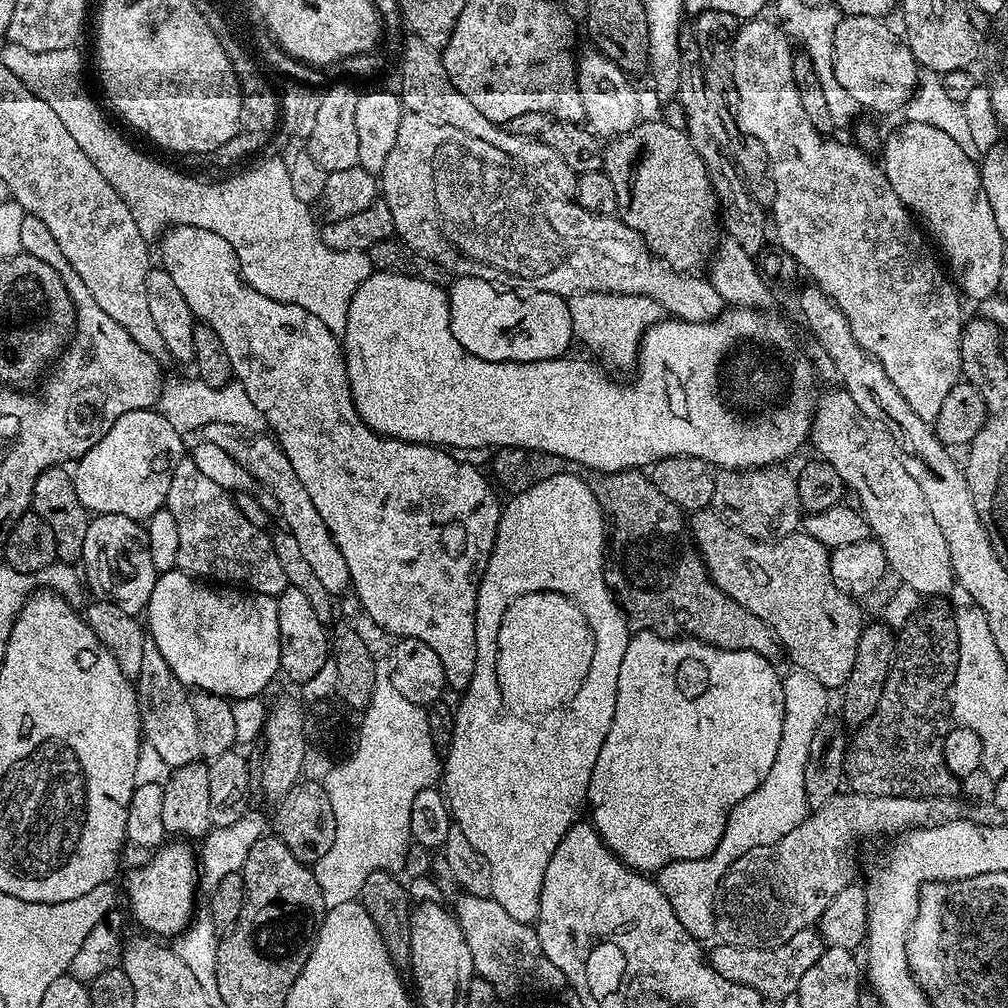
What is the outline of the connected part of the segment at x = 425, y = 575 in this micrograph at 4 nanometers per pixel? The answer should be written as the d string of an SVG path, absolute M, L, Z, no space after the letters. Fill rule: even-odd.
M177 224L169 227L160 237L158 247L160 247L159 263L166 270L166 274L174 278L174 283L177 284L182 298L186 298L186 306L190 306L192 315L197 321L209 324L214 334L222 338L222 346L226 346L226 354L232 363L233 377L243 386L246 394L250 394L250 402L254 402L254 406L264 417L265 425L269 429L272 427L271 435L286 454L286 458L290 458L290 466L294 466L294 474L298 474L298 482L306 486L310 494L310 502L314 502L318 514L322 514L322 522L326 522L338 550L342 550L342 556L346 558L352 578L351 585L353 591L356 590L354 596L362 612L365 612L382 631L389 632L390 635L396 636L395 638L418 638L426 642L426 646L430 646L434 654L438 654L438 659L442 661L449 689L471 689L476 665L476 599L480 589L480 579L488 565L492 547L496 544L496 531L502 511L501 501L496 501L496 496L492 493L493 485L489 477L487 475L484 477L480 473L483 471L475 464L459 464L455 455L443 447L431 444L408 444L404 440L389 440L375 432L370 426L366 426L366 422L354 406L354 398L348 381L348 367L344 361L344 350L338 337L317 316L302 310L302 306L266 298L266 294L262 294L247 283L240 271L240 263L230 242L226 242L222 234L214 234L198 226Z

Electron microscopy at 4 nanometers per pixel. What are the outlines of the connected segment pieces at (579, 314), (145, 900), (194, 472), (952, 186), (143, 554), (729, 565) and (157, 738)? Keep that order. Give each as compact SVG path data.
M582 292L568 300L568 309L572 319L572 334L577 341L580 340L593 352L601 365L612 368L628 368L637 363L640 355L640 344L644 340L648 329L659 324L665 319L666 312L658 302L654 302L649 296L619 296L613 292Z
M168 842L159 850L153 851L152 861L134 869L128 876L128 904L132 907L132 916L148 931L145 933L156 938L179 936L188 929L197 911L196 884L198 888L198 881L202 876L197 853L191 843L172 843L176 844Z
M183 458L173 470L166 507L172 512L178 524L176 568L179 571L187 576L203 578L208 582L243 586L245 589L261 592L267 596L277 597L289 587L286 574L282 570L282 562L278 562L278 554L274 554L271 535L265 529L254 526L249 519L244 518L242 510L236 505L233 493L223 489L212 479L206 478L191 458Z
M908 120L901 128L893 130L882 144L882 171L894 186L894 194L902 198L902 202L913 217L926 229L927 235L940 243L939 251L944 251L947 271L957 289L973 302L979 302L997 295L1001 291L1002 262L1006 258L1006 241L998 230L998 222L994 222L994 210L990 206L990 198L986 198L986 190L982 186L980 170L975 159L968 157L950 134L938 130L935 126L924 122Z
M116 513L96 514L89 519L86 543L82 545L82 576L93 597L108 600L118 606L118 610L139 617L148 607L157 575L154 562L151 561L148 529L141 521Z
M716 510L691 513L690 536L708 567L708 575L712 581L727 596L734 598L738 606L762 618L764 625L776 635L781 649L796 663L793 665L799 671L814 674L814 678L818 678L824 688L843 689L844 683L850 678L850 670L854 670L854 658L866 620L860 617L860 608L856 605L859 603L847 592L841 592L832 581L832 557L828 547L803 530L794 531L789 536L756 540L729 526L723 515Z
M151 638L145 639L142 646L142 670L138 677L138 695L143 739L154 746L154 750L158 750L158 755L168 763L169 769L187 764L190 760L200 760L202 753L198 738L198 721L194 718L189 689L185 688L182 682L178 682L174 670L170 670L170 666L166 666L166 658L162 658L162 654L158 654L158 646L154 646Z

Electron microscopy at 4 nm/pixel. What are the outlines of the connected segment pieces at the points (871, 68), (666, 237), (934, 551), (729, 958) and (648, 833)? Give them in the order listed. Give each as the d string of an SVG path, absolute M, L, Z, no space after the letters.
M844 16L836 27L832 43L832 75L839 87L850 90L861 109L873 108L876 112L899 113L917 89L918 65L907 43L899 35L896 37L891 26L884 23L888 22L875 16Z
M647 120L603 145L602 171L614 182L619 219L644 239L659 260L688 274L709 259L717 243L716 192L687 131L664 120Z
M837 386L833 392L828 392L816 401L816 410L812 417L810 433L811 447L816 447L815 455L825 460L838 474L842 474L845 485L853 488L861 496L861 506L864 520L868 524L871 535L882 546L888 567L901 581L905 588L924 596L940 596L954 588L950 550L946 546L946 538L942 538L942 529L934 522L934 514L930 514L930 505L926 502L918 482L914 482L910 470L906 470L906 462L890 434L885 428L875 424L862 410L858 410L858 402L850 398L843 387Z
M815 927L798 930L798 934L790 938L790 942L782 942L782 946L773 948L739 948L723 942L717 945L717 948L710 952L712 969L730 982L750 986L750 990L754 990L768 1002L779 1002L793 995L806 975L806 970L810 970L810 966L818 962L826 947Z
M638 632L629 635L626 654L622 654L622 666L618 666L618 698L614 702L614 722L610 722L610 734L606 734L606 742L602 742L602 750L598 754L598 762L594 762L594 774L590 778L587 798L587 803L589 805L593 804L593 806L596 807L592 812L592 817L590 817L591 823L594 825L597 834L604 839L604 844L623 864L627 864L629 868L637 872L655 874L659 872L661 868L665 868L667 864L675 860L697 860L698 858L706 858L718 846L718 842L726 830L726 822L730 818L730 810L734 810L734 806L738 806L738 802L742 802L742 798L749 796L766 778L766 774L770 774L770 766L774 766L774 758L778 755L778 746L782 742L784 682L781 673L776 673L776 667L777 665L773 663L773 661L766 659L762 654L754 654L750 650L715 648L709 644L704 644L700 640L693 640L691 638L669 638L667 636L659 636L653 632Z

